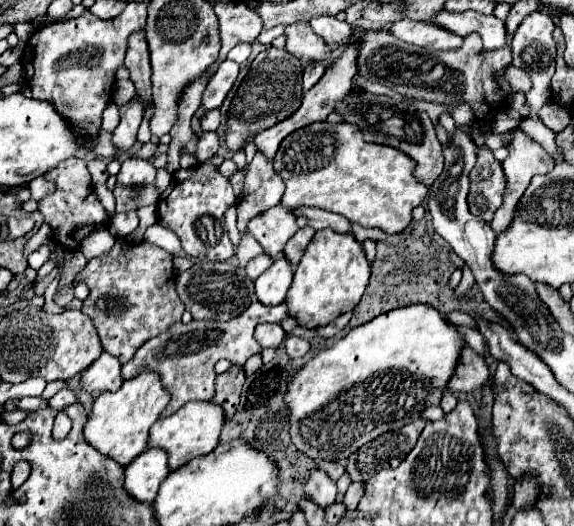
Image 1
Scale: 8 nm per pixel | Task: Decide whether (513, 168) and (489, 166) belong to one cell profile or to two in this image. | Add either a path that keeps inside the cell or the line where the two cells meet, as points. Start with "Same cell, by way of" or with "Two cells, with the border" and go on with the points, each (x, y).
Two cells, with the border (490, 223), (496, 210), (502, 205), (504, 192), (506, 191), (507, 180), (502, 163)

